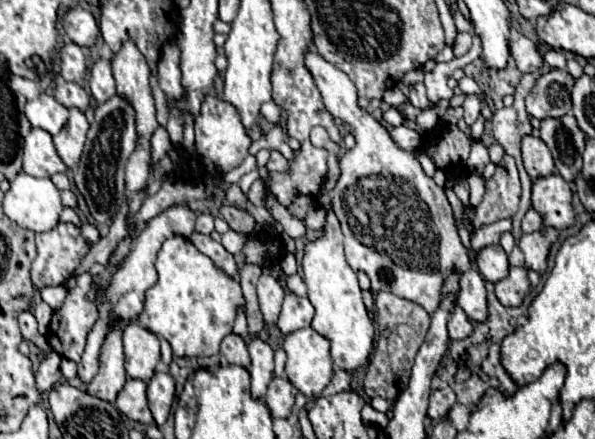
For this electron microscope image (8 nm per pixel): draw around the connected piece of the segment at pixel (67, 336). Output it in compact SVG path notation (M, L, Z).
M89 272L77 277L76 288L68 290L64 306L54 312L48 328L48 342L56 350L56 338L58 338L58 352L78 362L82 356L86 334L90 332L90 326L94 326L94 318L98 318L96 304L86 298L86 294L93 286L93 277Z

